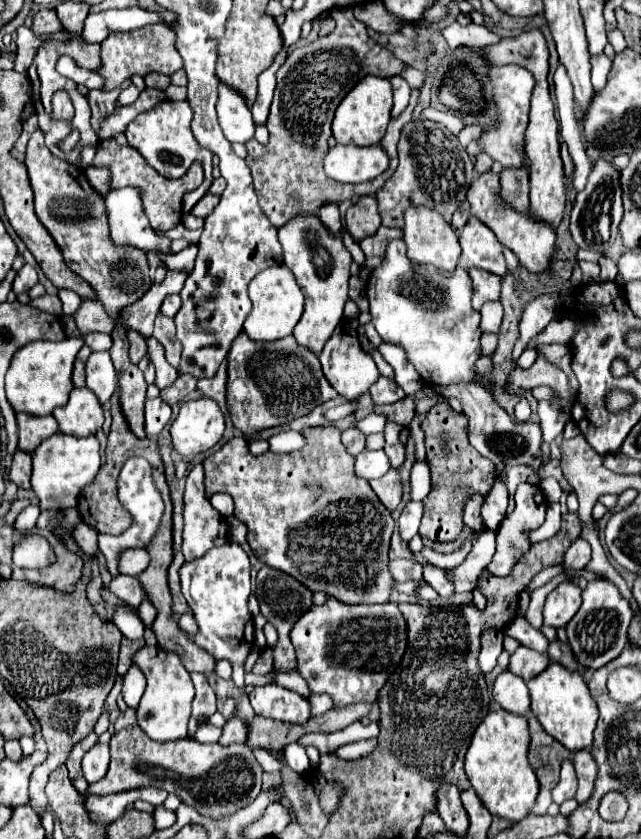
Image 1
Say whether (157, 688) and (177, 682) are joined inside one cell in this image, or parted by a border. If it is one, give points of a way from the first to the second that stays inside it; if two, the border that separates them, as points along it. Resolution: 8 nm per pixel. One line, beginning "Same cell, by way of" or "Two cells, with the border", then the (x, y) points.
Same cell, by way of (167, 682)

